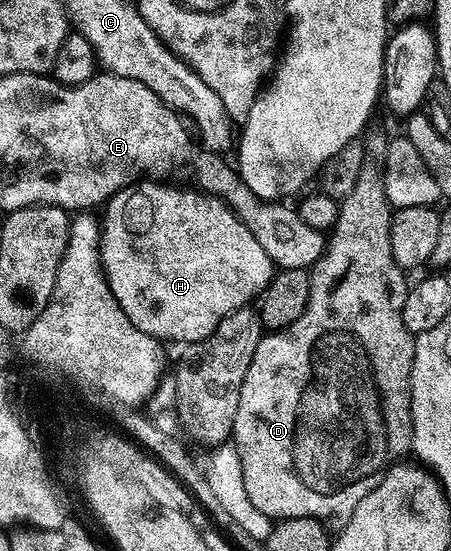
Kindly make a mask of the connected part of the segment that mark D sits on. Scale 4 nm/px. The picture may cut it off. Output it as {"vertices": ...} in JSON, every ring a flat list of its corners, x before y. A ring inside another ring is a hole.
{"vertices":[[375,122,369,123,366,131,362,136,364,146,364,161,358,170,358,176,354,178,354,186,350,186,350,190,339,201,340,213,336,219,336,225,330,229,330,235,326,240,324,253,319,256,315,264,310,269,312,281,310,282,310,298,306,302,306,310,302,310,302,318,298,318,298,322,294,322,288,328,269,331,267,334,261,335,258,346,254,350,254,358,250,358,250,370,246,370,246,378,242,378,242,390,238,394,238,414,234,414,234,426,232,427,231,443,234,445,234,450,238,454,238,458,242,462,242,482,246,482,246,494,250,498,250,502,254,502,254,506,258,506,258,510,262,510,262,514,272,517,273,521,279,522,289,520,290,518,310,518,311,520,319,520,321,522,329,522,328,520,337,520,337,525,343,526,350,518,350,514,354,514,354,510,358,506,358,502,362,502,362,498,366,498,366,494,370,494,370,490,374,490,374,486,378,486,378,482,382,482,384,473,397,463,401,458,409,455,412,447,412,367,414,366,414,350,416,342,414,333,406,330,406,322,402,322,402,306,406,302,406,294,410,287,409,281,404,281,406,276,405,269,399,268,394,262,394,256,390,250,390,222,392,221,393,207,388,203,386,198,386,186,384,185,384,166,382,161,386,158,386,150,388,149,389,133,386,134,379,128]]}

